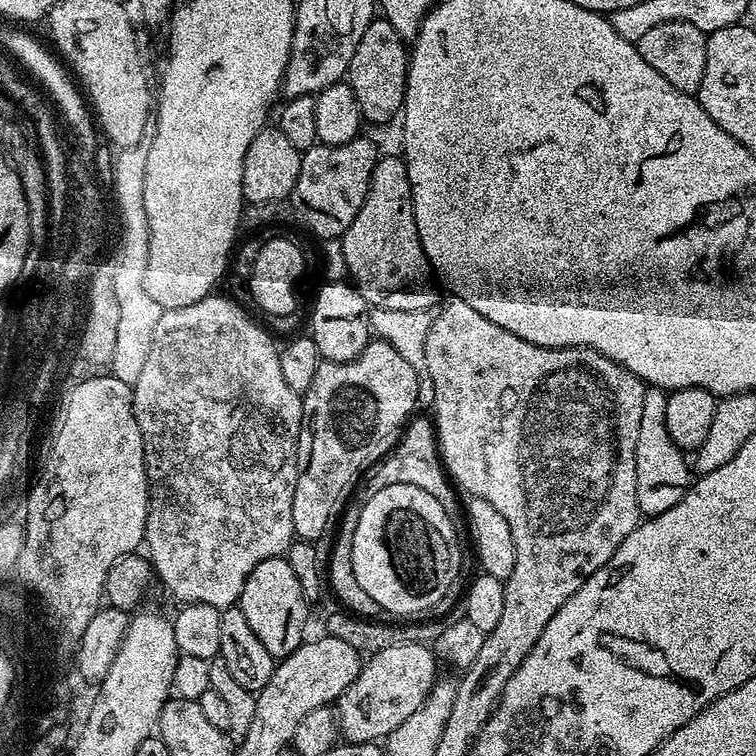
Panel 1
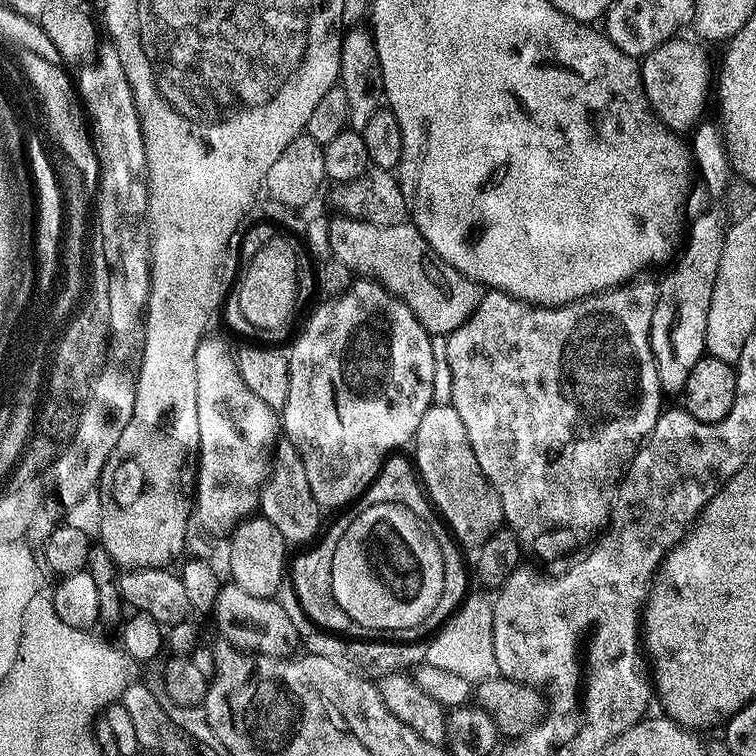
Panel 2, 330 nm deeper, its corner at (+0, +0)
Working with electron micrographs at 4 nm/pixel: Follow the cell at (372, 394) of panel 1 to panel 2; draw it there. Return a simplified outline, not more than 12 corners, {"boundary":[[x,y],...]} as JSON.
{"boundary":[[367,278],[287,349],[282,432],[321,509],[434,401],[432,336]]}

